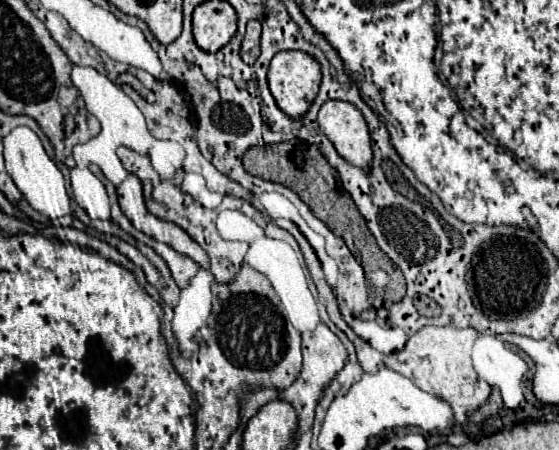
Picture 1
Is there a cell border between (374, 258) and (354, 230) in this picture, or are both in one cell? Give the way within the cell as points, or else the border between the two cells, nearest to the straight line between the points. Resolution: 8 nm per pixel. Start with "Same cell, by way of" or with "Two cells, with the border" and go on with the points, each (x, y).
Same cell, by way of (360, 245)

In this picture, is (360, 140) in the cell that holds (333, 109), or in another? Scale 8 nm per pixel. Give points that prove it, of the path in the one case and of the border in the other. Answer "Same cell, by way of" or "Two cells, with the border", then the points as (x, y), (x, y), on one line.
Same cell, by way of (353, 138)

